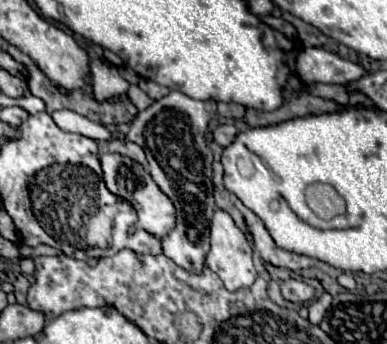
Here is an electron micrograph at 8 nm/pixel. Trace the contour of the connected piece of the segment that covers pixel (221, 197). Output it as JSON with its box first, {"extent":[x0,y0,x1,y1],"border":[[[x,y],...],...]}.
{"extent":[214,160,248,232],"border":[[[216,160],[214,170],[216,170],[216,174],[214,174],[214,196],[216,196],[216,204],[218,204],[218,208],[220,208],[220,210],[226,210],[226,212],[234,218],[234,222],[236,222],[244,232],[248,232],[242,212],[230,202],[230,192],[224,188],[224,182],[222,182],[222,166],[218,164],[218,160]]]}

